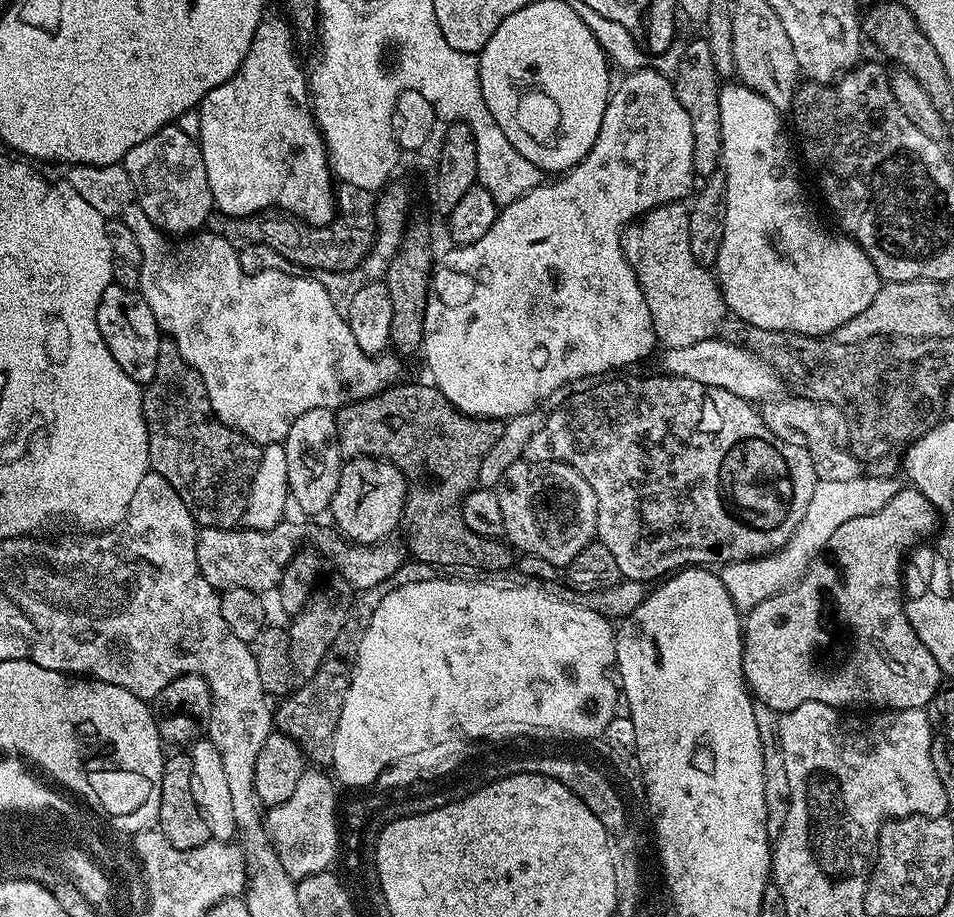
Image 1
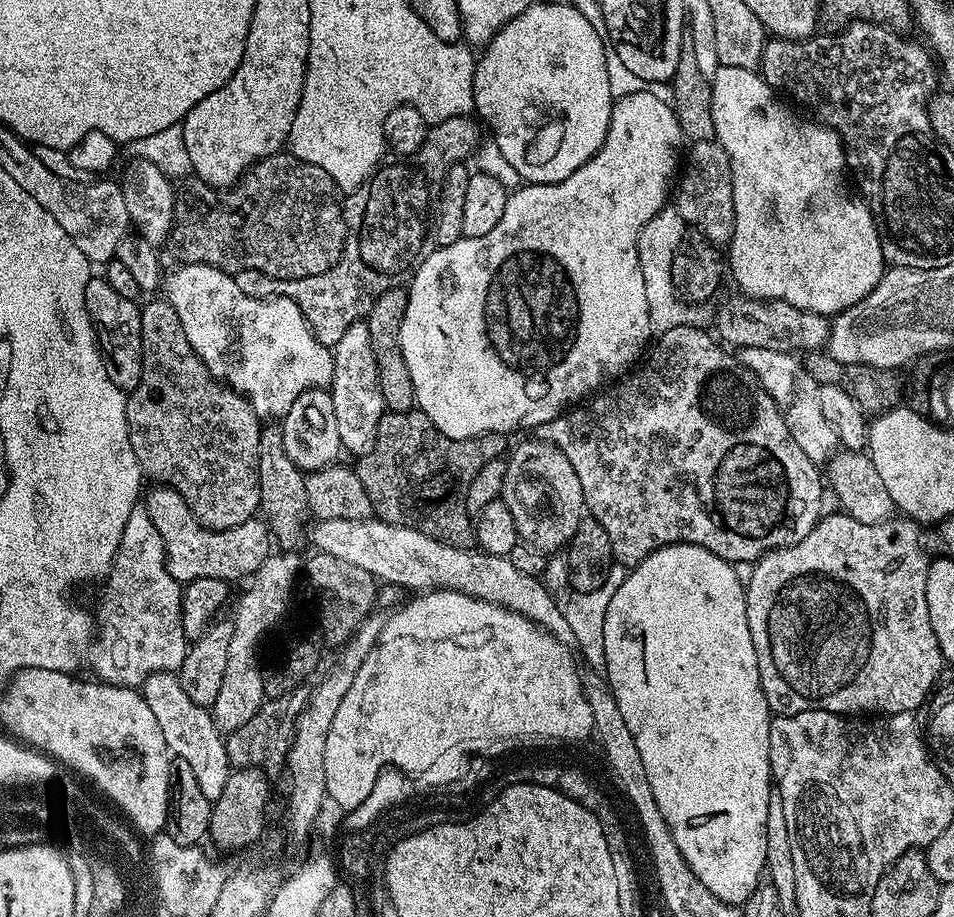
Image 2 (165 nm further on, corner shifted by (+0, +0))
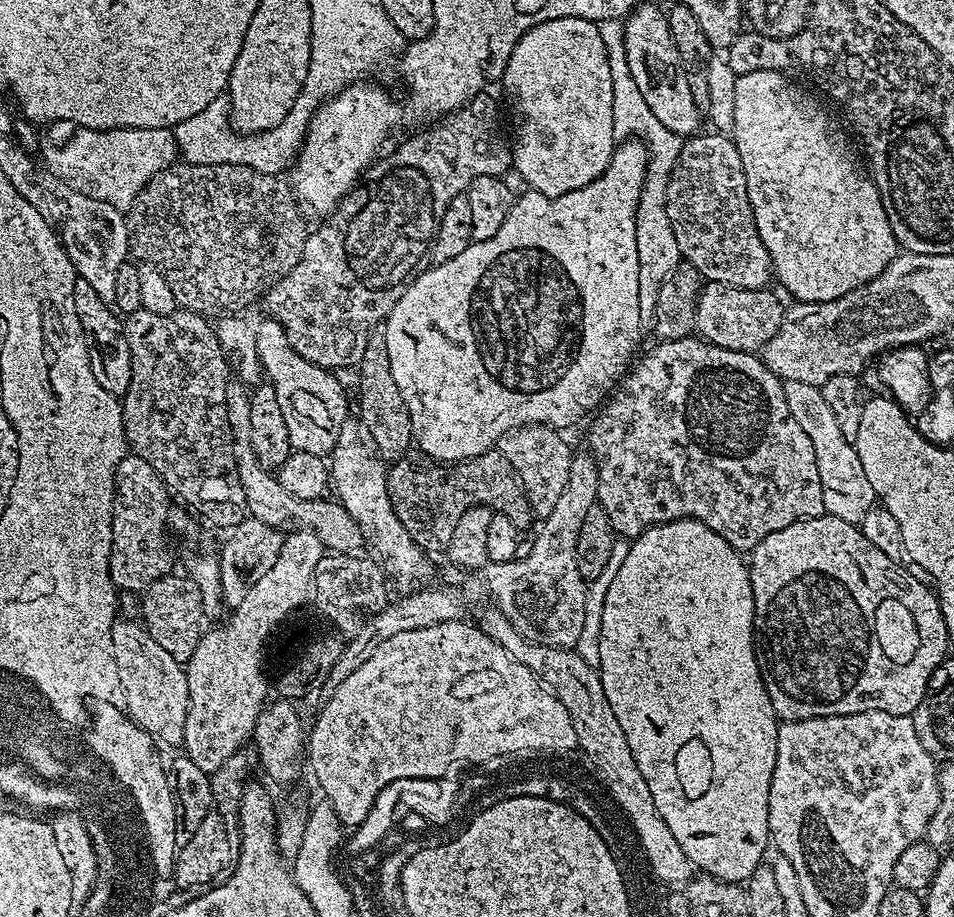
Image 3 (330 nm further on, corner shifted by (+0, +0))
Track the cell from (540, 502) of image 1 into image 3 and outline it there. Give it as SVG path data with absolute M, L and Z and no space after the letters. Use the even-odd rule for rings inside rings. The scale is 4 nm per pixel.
M525 424L522 428L513 428L498 442L498 450L506 458L506 462L514 466L518 477L522 478L532 511L540 518L548 516L550 510L554 510L554 505L558 503L562 490L566 490L566 482L570 478L570 462L574 452L573 449L568 449L567 442L560 436L563 435L557 429L549 428L547 424Z

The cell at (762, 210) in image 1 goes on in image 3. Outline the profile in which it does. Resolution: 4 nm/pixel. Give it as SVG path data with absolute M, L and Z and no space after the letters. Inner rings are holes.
M754 70L750 74L742 74L736 77L734 86L734 126L730 138L736 144L738 158L742 158L742 170L746 174L746 190L752 207L752 217L758 230L758 238L762 238L762 246L770 254L772 271L775 279L792 295L793 301L801 304L813 304L814 302L830 302L842 298L842 294L850 294L850 290L858 290L864 284L868 284L882 270L888 268L888 264L898 254L898 245L894 238L894 230L890 230L890 218L882 206L880 192L876 188L869 173L862 167L861 161L856 161L848 140L836 129L834 121L828 117L828 112L808 92L803 92L795 79L789 78L782 72L770 70Z

